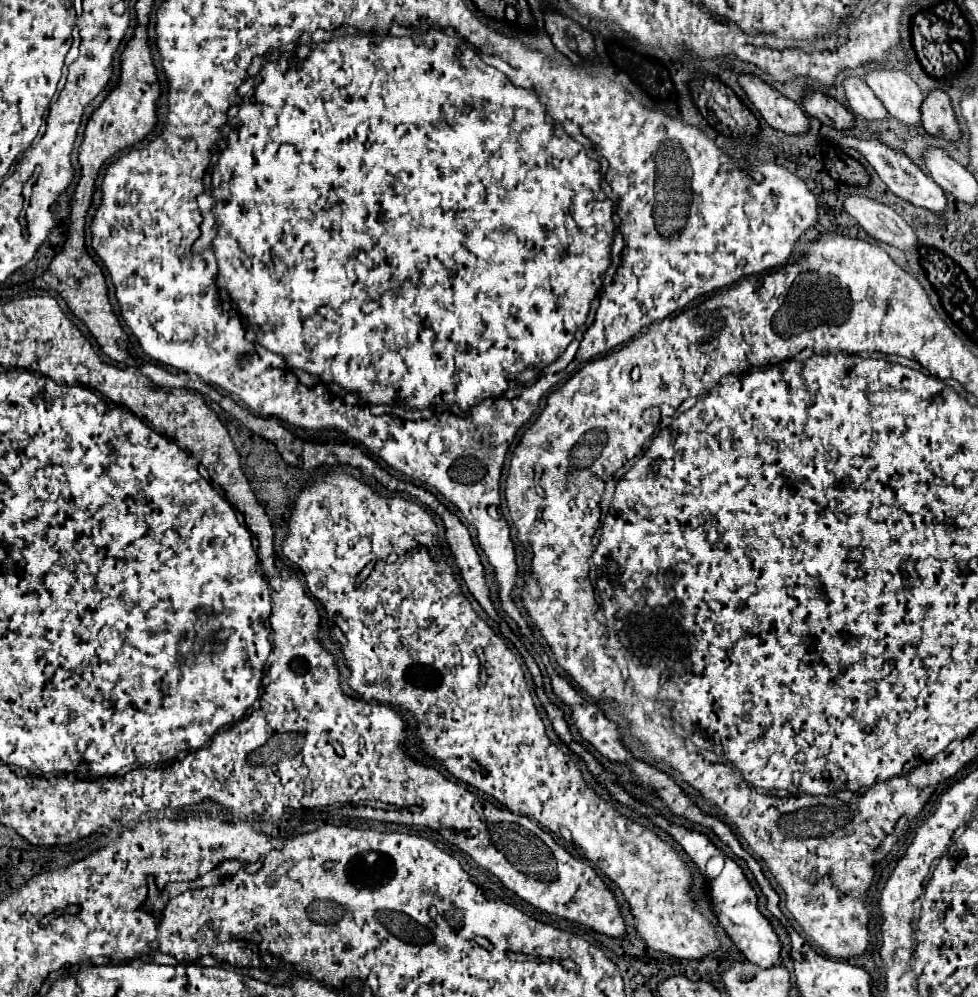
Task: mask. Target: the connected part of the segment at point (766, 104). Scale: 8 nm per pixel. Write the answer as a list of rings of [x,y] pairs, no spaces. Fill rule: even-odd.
[[[740,74],[738,82],[744,88],[750,102],[760,110],[762,118],[772,128],[782,132],[792,132],[792,134],[800,134],[808,130],[808,118],[804,110],[794,100],[786,98],[768,82],[764,82],[760,76]]]

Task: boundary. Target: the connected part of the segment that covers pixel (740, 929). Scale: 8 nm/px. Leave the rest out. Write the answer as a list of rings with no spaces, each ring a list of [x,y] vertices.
[[[726,858],[726,866],[722,870],[722,874],[712,880],[712,912],[718,918],[720,928],[730,936],[730,940],[734,942],[734,946],[754,964],[758,964],[760,968],[770,968],[774,964],[778,964],[780,958],[780,942],[776,932],[772,930],[770,922],[758,912],[756,904],[756,892],[752,890],[752,886],[748,884],[744,872],[740,870],[740,866],[736,862],[732,862],[730,858]]]

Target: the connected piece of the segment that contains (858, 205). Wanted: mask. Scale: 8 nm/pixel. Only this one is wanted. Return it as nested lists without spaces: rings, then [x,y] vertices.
[[[846,194],[844,210],[876,240],[892,244],[900,250],[918,246],[912,226],[908,226],[898,212],[878,200],[860,194]]]

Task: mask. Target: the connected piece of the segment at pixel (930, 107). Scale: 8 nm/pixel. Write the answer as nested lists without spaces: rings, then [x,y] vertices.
[[[930,90],[922,104],[922,126],[934,134],[948,140],[958,140],[960,128],[954,118],[954,110],[950,106],[950,98],[944,90]]]

